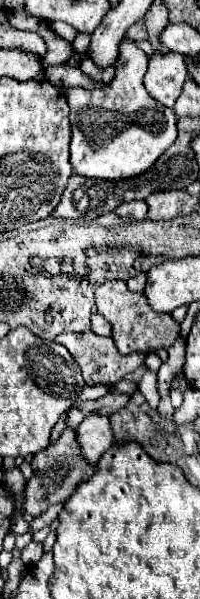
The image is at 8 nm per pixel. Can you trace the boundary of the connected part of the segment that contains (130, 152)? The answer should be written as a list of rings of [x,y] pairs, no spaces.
[[[123,36],[115,60],[115,78],[103,88],[67,88],[71,122],[71,164],[77,174],[87,178],[117,180],[145,172],[173,144],[177,136],[177,118],[173,110],[155,104],[143,86],[147,56],[137,44]]]

